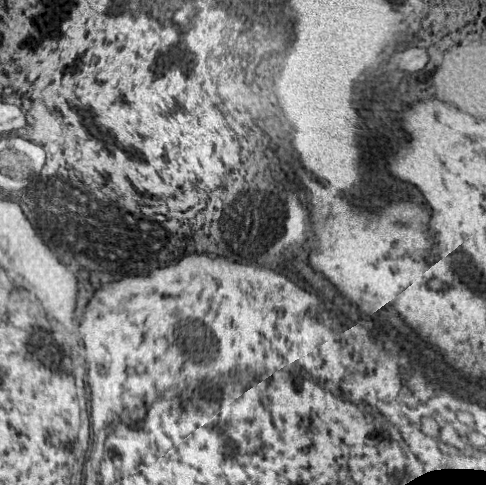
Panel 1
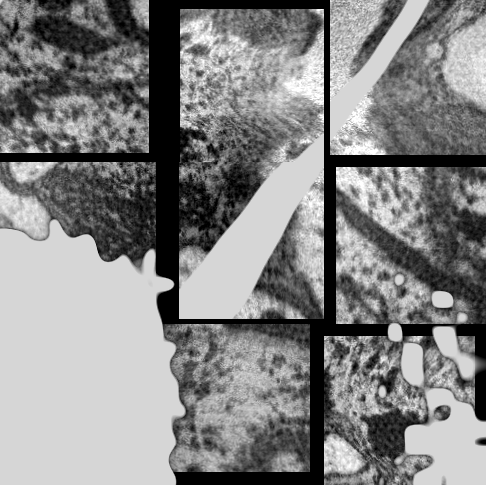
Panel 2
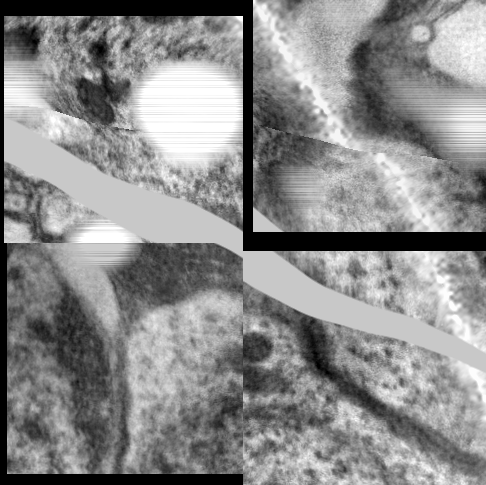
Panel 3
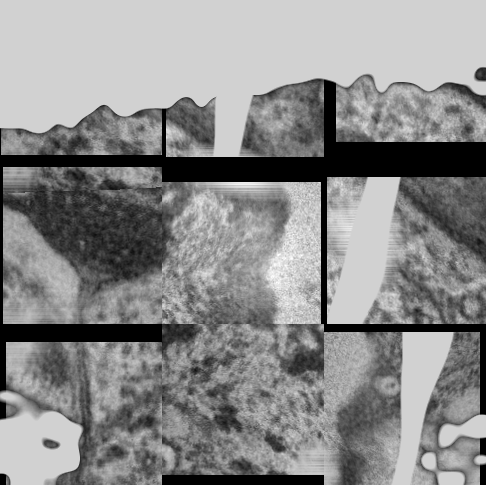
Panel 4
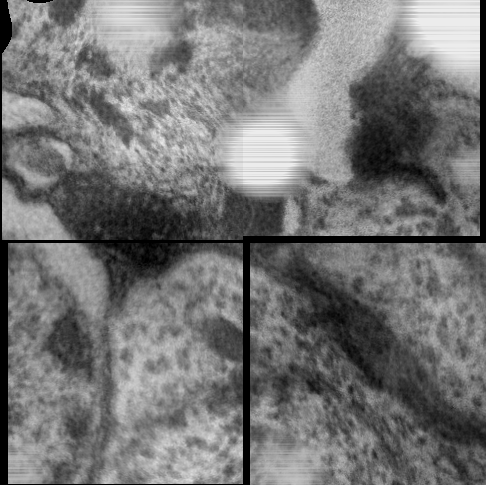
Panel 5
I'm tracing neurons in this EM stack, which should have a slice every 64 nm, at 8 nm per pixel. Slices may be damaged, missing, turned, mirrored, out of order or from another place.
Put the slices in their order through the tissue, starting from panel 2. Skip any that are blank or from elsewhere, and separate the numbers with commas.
2, 3, 5, 1, 4

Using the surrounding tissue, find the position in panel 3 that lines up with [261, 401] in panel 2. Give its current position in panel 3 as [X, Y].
[437, 207]

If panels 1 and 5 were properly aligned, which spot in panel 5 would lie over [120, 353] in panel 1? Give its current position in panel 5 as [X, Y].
[141, 347]

